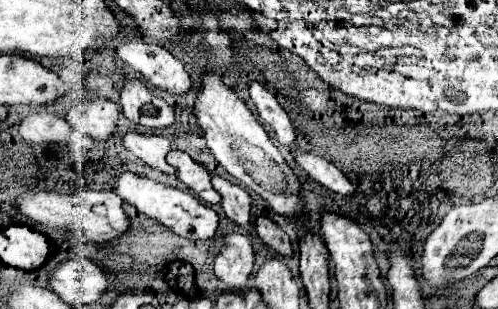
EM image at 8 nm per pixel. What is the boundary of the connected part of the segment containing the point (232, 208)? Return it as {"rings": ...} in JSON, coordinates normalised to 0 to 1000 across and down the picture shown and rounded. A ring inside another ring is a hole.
{"rings":[[[430,570],[426,595],[446,634],[446,673],[454,686],[454,699],[470,725],[490,738],[498,757],[514,764],[514,744],[510,744],[510,725],[506,725],[506,686],[502,686],[506,680],[506,641],[494,621],[494,608],[466,595],[466,589],[458,589],[442,570]]]}

